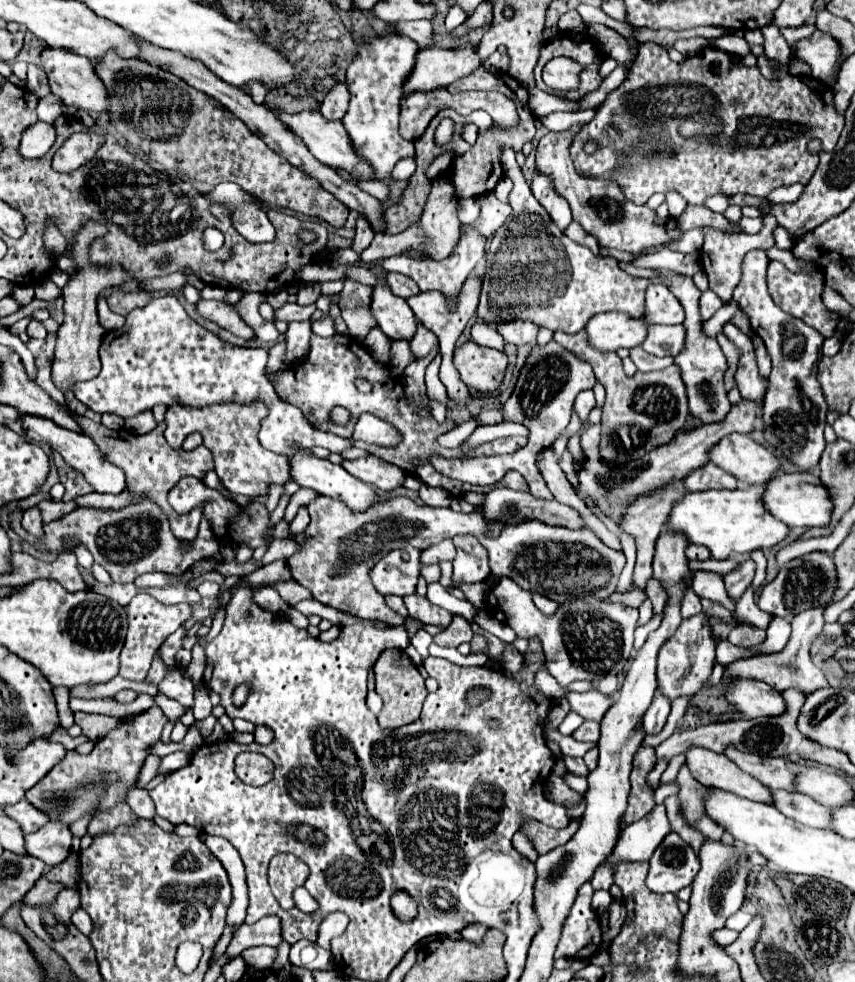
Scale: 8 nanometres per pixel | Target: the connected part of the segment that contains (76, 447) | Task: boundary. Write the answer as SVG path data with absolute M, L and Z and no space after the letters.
M22 414L20 422L22 422L22 428L24 428L28 440L34 440L34 442L40 442L40 444L48 444L52 450L60 452L62 458L64 458L64 462L70 468L74 468L76 472L80 472L86 478L86 482L94 488L94 492L118 494L118 492L122 492L122 488L126 488L122 470L118 466L102 460L102 454L98 452L98 448L94 448L94 442L88 436L82 436L80 432L70 432L66 428L60 428L52 420L46 420L46 418L40 418L40 416Z

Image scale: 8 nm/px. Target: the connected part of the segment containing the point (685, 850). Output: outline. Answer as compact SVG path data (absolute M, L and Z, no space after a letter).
M670 832L650 858L650 872L646 884L656 894L672 892L692 884L700 870L700 860L692 848L674 832Z

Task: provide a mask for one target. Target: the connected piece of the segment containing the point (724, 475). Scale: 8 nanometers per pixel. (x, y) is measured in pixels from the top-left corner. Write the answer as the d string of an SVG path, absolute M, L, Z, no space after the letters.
M706 462L704 466L692 470L686 478L684 478L684 486L686 490L694 492L694 490L710 490L710 488L728 488L734 490L738 488L738 480L734 480L734 476L730 476L728 472L722 472L722 468L718 468L712 462Z

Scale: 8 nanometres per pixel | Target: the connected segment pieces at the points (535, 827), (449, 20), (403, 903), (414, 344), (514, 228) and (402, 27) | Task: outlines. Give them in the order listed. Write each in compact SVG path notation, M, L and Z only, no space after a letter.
M530 818L522 823L520 832L524 832L524 834L530 838L532 846L536 848L538 854L546 854L546 852L554 850L556 846L566 844L566 842L574 836L574 832L578 830L578 824L580 824L580 818L572 820L566 828L556 830L556 828L550 828L550 826L546 826L546 824Z
M452 6L452 8L450 8L450 12L448 12L448 16L446 16L446 30L448 30L448 32L452 32L452 30L454 30L454 28L458 28L466 18L468 18L468 16L466 16L466 12L464 12L462 8Z
M398 892L392 896L392 908L394 908L394 914L398 914L398 918L402 920L414 918L414 912L416 912L414 900L404 892Z
M420 322L416 324L416 334L412 338L414 340L410 340L410 348L416 358L424 358L424 354L438 346L438 338L434 336L434 332L428 332L428 328L424 328Z
M504 150L502 166L508 178L512 178L514 188L510 192L512 216L502 224L490 240L486 254L486 274L482 280L480 304L476 316L488 324L504 324L510 320L530 320L538 328L548 328L552 332L576 334L586 324L586 318L598 312L626 312L632 318L644 318L644 290L646 278L632 278L626 274L614 258L594 256L588 248L572 244L572 240L562 234L546 214L546 210L534 198L530 184L526 182L520 166L516 162L514 150Z
M414 20L414 22L398 22L394 24L400 34L412 38L418 46L428 46L432 42L432 22L430 20Z

